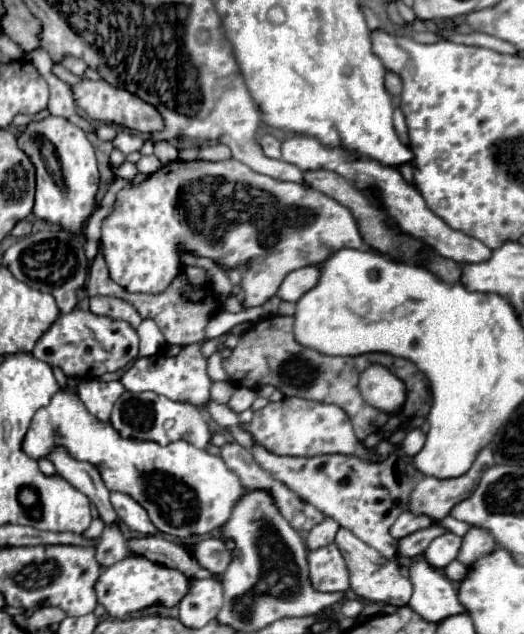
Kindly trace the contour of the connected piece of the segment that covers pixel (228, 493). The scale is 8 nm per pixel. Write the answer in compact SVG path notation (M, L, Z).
M63 391L35 413L23 441L23 451L33 459L41 459L57 445L63 445L71 457L97 465L109 491L131 495L147 509L161 533L177 539L205 535L221 527L237 501L247 493L241 479L225 467L219 455L209 455L185 441L161 447L151 441L123 439L111 423L93 417L77 395Z

